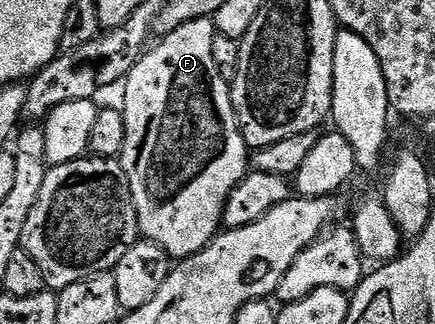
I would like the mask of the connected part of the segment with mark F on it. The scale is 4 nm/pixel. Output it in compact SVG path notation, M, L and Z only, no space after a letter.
M212 18L185 23L164 36L158 47L150 46L123 80L125 140L119 162L123 173L127 173L127 181L131 181L137 230L161 246L173 261L198 255L217 238L223 227L227 201L251 170L251 148L245 143L233 108L230 80L222 77L219 65L215 65L214 34Z

